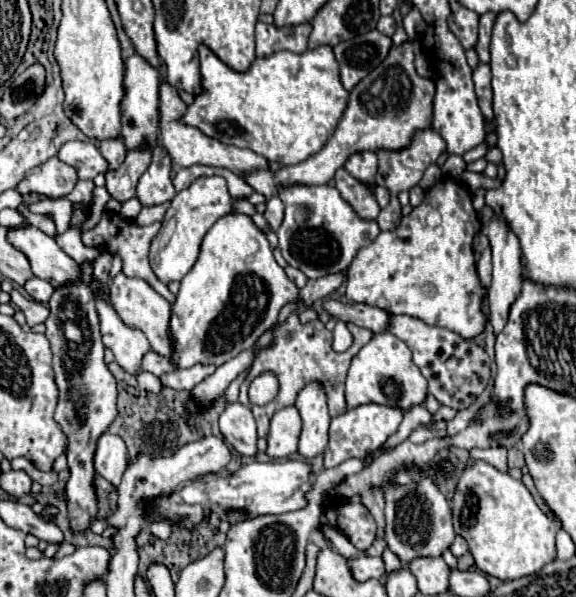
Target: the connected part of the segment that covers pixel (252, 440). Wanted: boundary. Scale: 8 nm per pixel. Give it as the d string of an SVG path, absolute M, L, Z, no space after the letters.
M240 402L228 404L220 414L220 432L224 434L226 442L236 448L244 456L254 456L256 450L256 424L252 410Z

